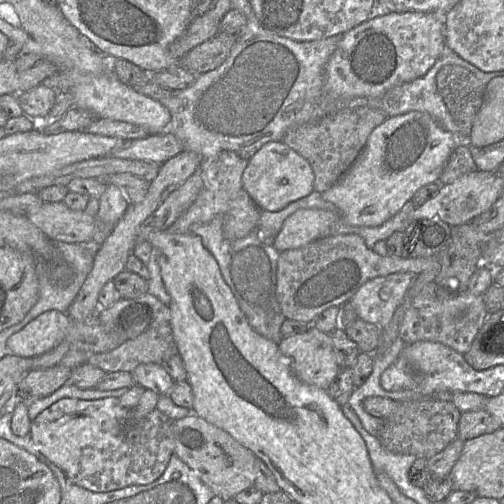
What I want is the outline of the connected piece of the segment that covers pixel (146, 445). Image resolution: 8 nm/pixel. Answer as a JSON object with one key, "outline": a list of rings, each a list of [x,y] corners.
{"outline":[[[116,397],[98,400],[64,398],[31,421],[29,435],[39,452],[75,484],[92,492],[147,485],[163,474],[174,454],[173,420],[155,408],[141,423],[137,435],[127,439],[121,426],[129,410],[122,407]]]}

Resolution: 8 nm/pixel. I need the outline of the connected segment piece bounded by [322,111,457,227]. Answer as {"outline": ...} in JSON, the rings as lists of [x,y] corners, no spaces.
{"outline":[[[411,111],[388,117],[370,133],[363,150],[354,163],[333,186],[322,192],[322,197],[336,207],[345,223],[353,226],[379,226],[412,200],[419,188],[439,180],[456,146],[454,135],[441,128],[426,112]]]}

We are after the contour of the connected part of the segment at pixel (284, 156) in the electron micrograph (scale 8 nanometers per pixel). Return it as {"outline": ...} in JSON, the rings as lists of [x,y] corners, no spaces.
{"outline":[[[282,141],[265,144],[250,159],[242,175],[243,189],[260,210],[276,212],[314,191],[314,173],[309,162]]]}

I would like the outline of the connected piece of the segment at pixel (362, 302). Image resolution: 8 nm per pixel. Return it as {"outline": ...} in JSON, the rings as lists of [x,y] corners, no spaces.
{"outline":[[[393,273],[376,277],[363,284],[348,302],[358,319],[383,330],[402,304],[416,276],[413,273]]]}

